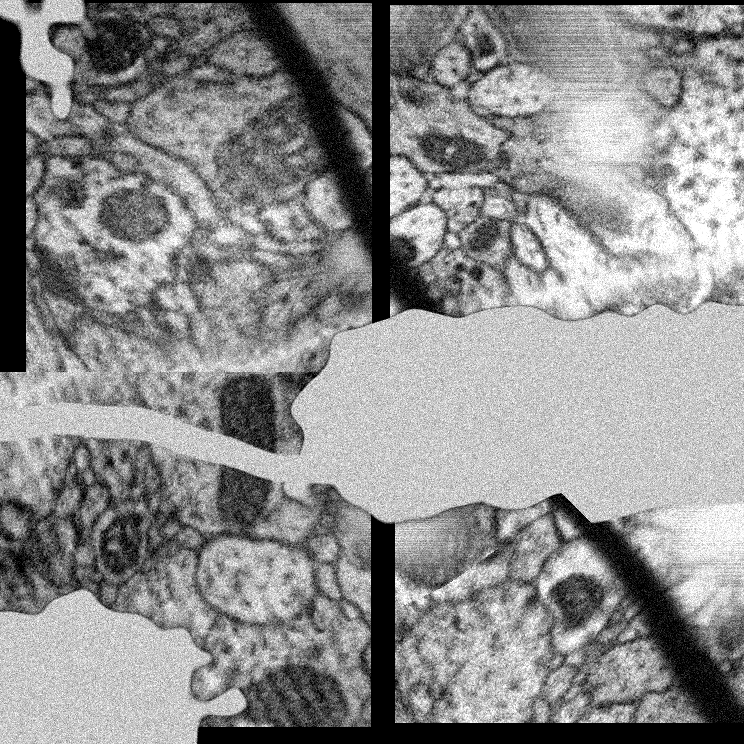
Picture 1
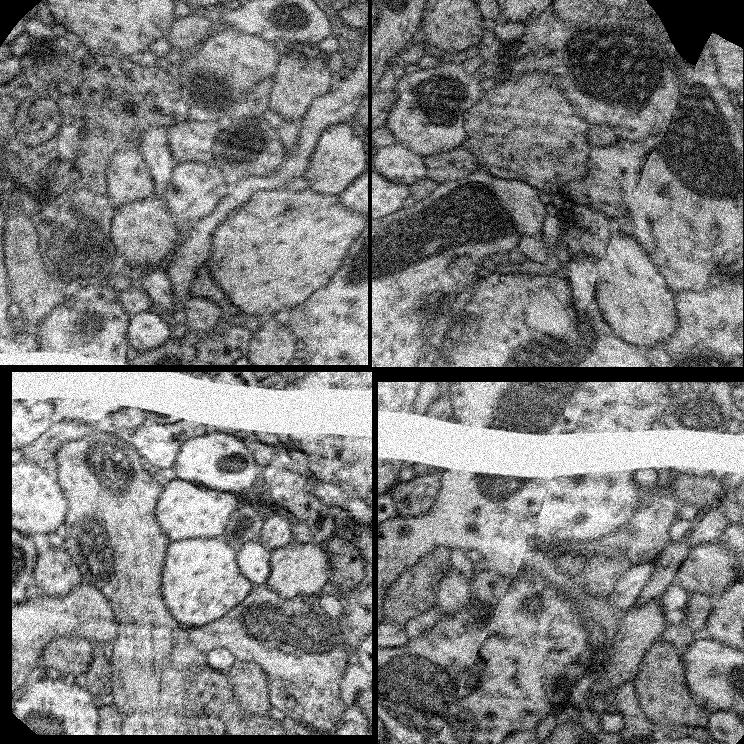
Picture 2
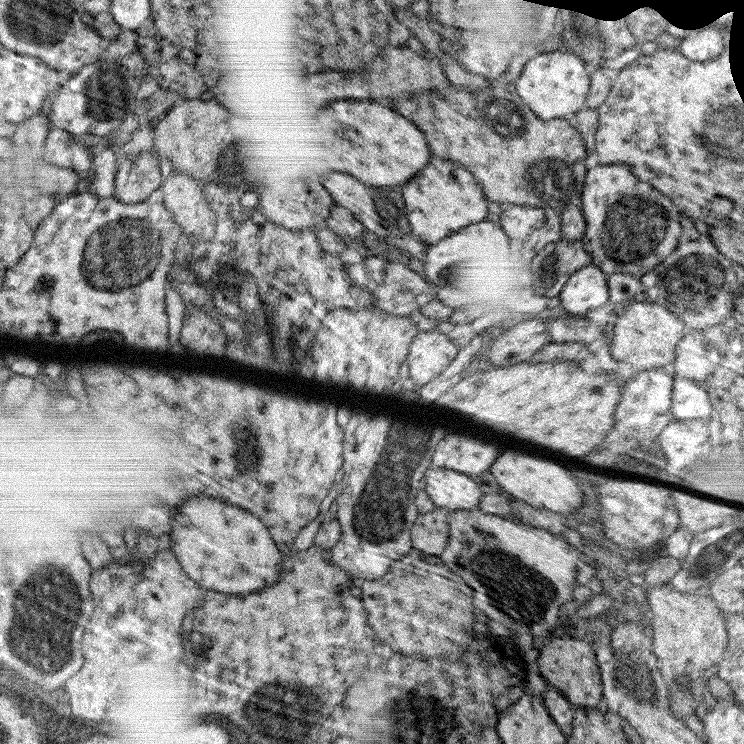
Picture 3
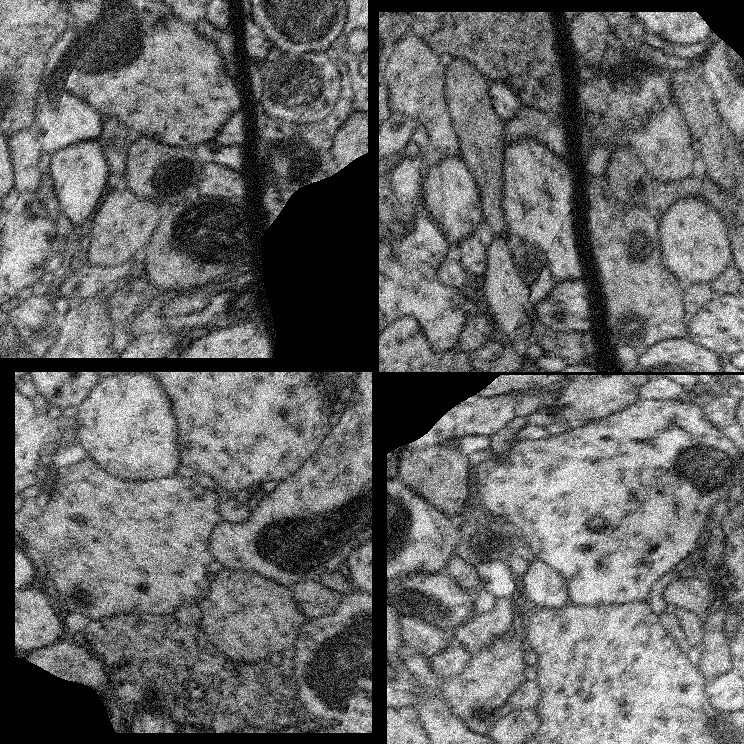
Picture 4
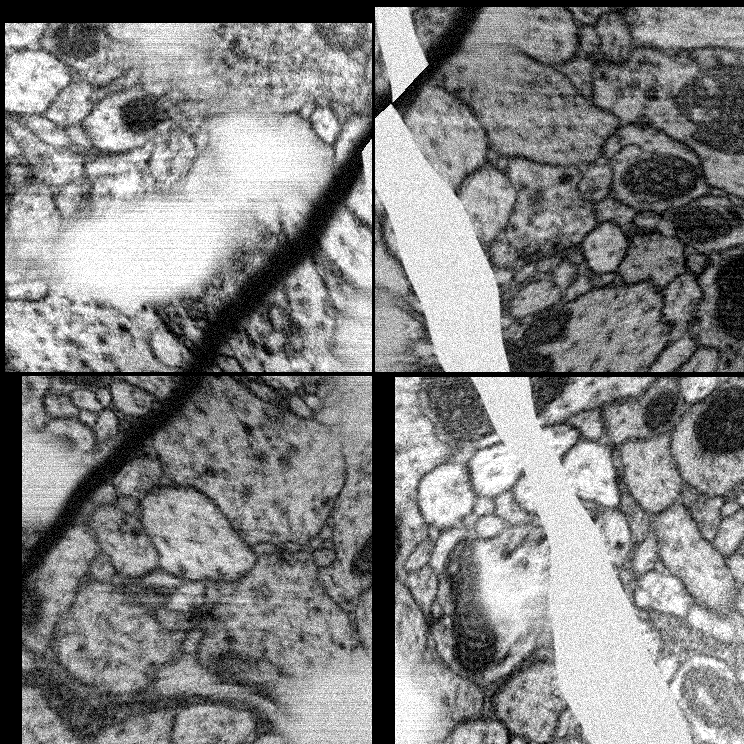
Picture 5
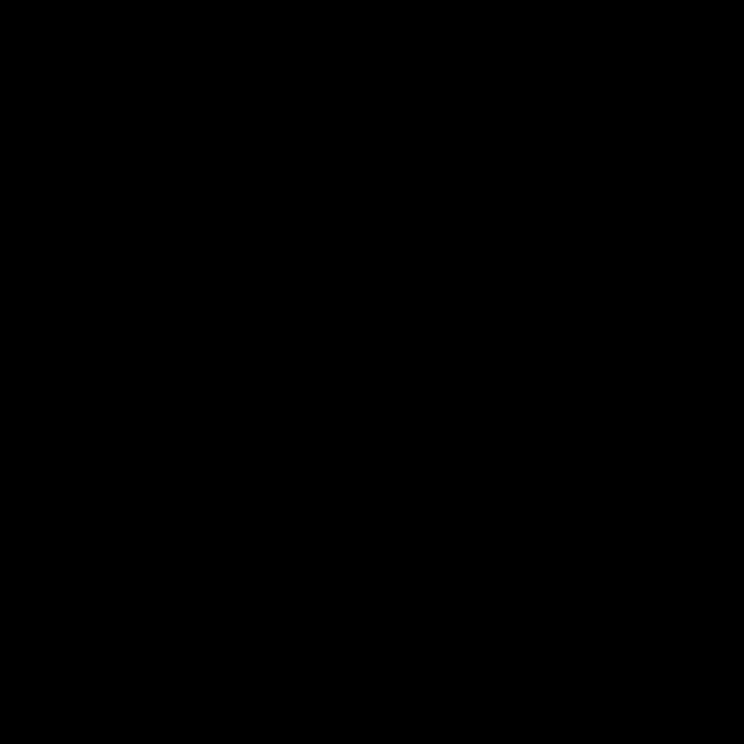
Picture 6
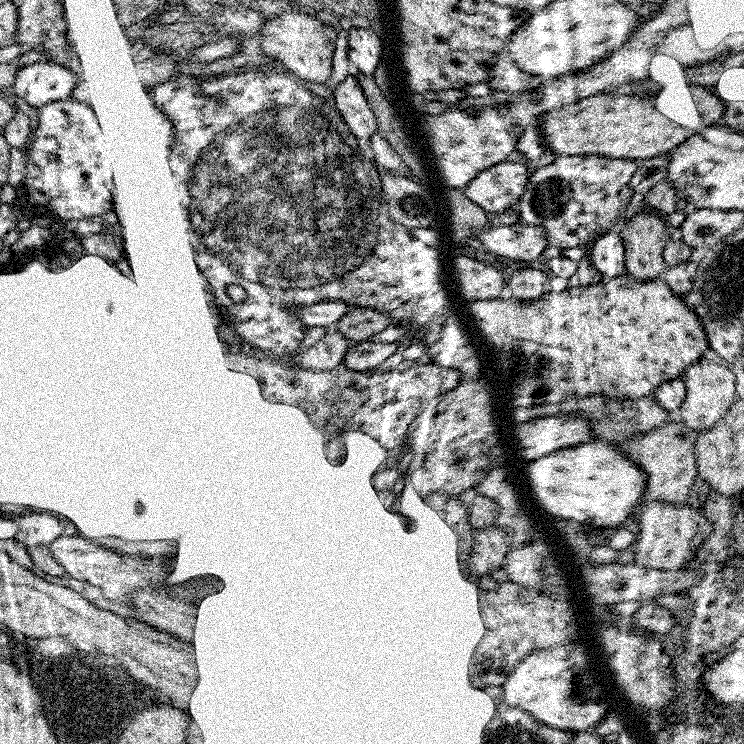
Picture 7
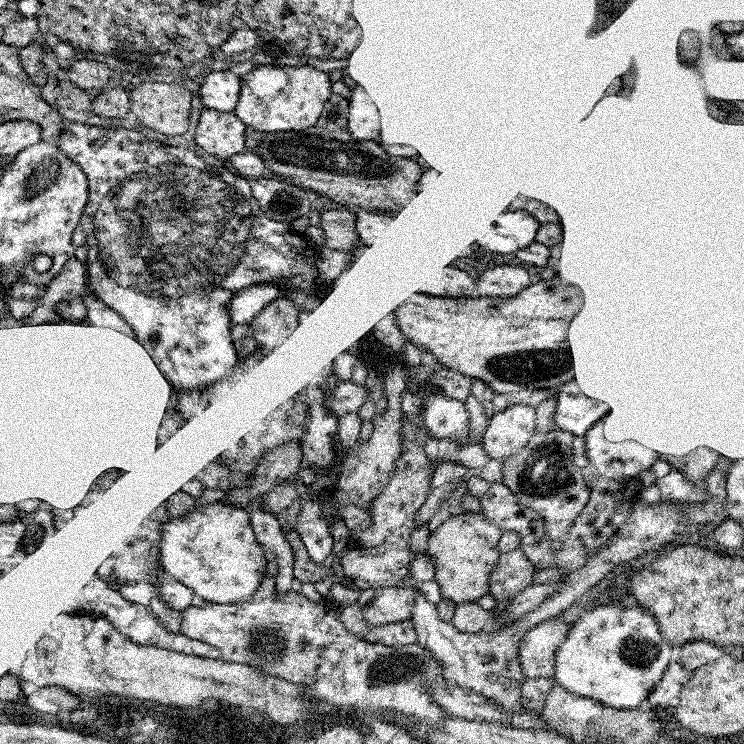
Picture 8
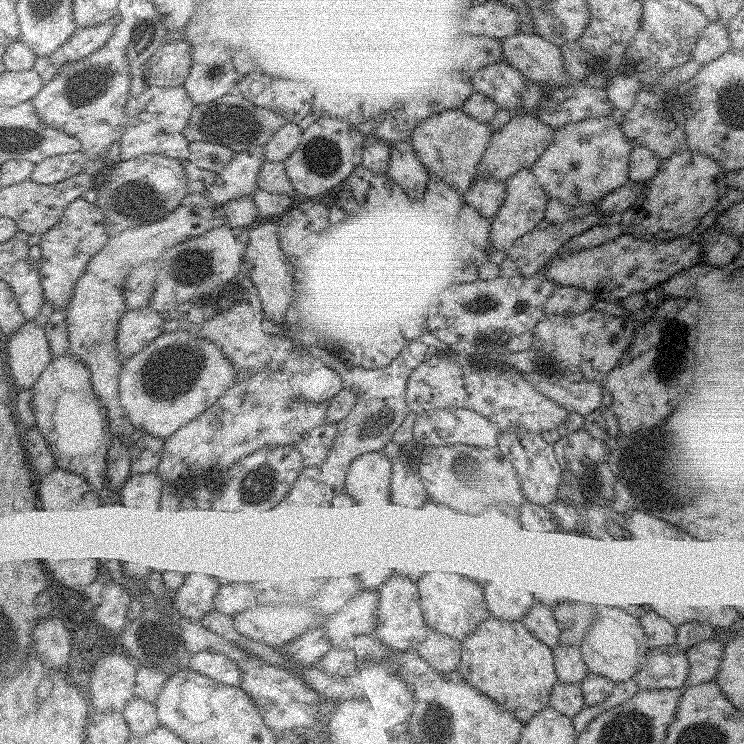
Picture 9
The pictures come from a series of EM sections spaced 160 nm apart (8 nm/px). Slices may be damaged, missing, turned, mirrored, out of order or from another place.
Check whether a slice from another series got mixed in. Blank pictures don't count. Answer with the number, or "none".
9

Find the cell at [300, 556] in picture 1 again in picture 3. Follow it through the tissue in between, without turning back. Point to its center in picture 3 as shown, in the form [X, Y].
[228, 550]

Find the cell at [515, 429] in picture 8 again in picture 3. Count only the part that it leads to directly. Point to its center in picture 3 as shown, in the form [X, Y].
[448, 490]

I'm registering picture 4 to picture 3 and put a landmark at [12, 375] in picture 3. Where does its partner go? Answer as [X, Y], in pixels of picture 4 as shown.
[470, 593]

